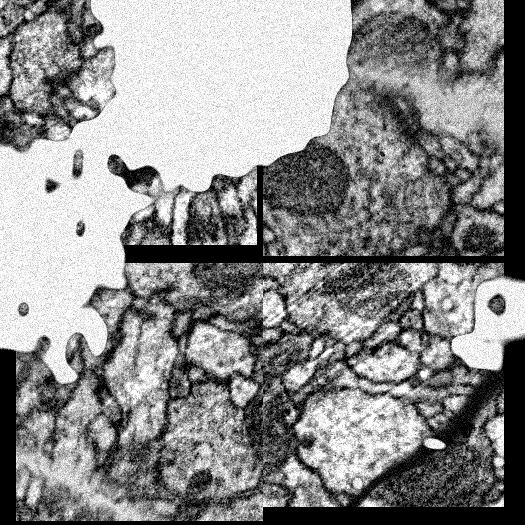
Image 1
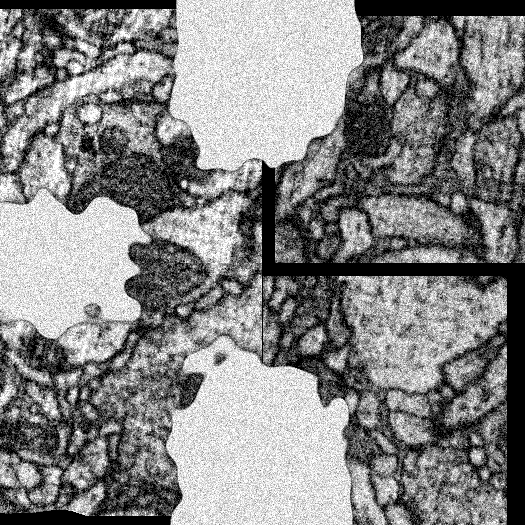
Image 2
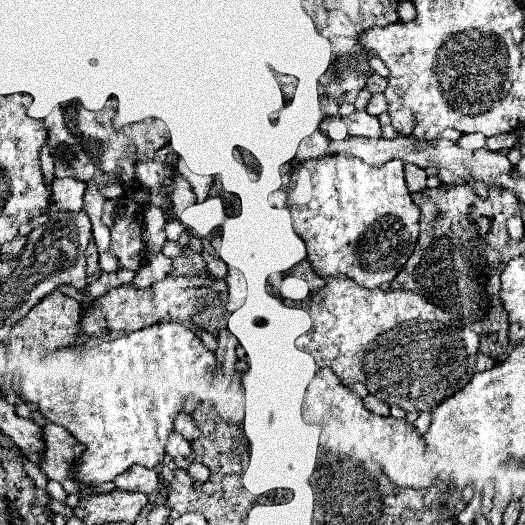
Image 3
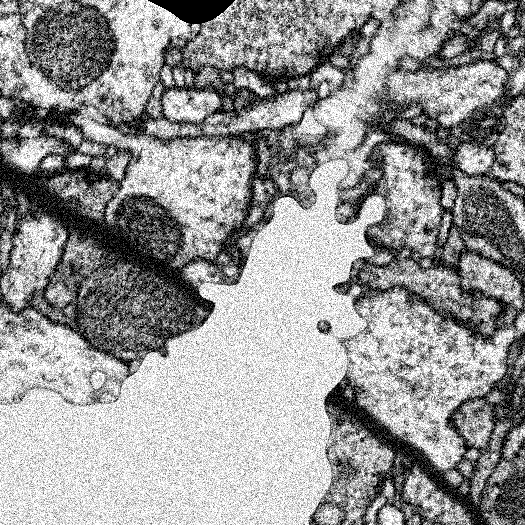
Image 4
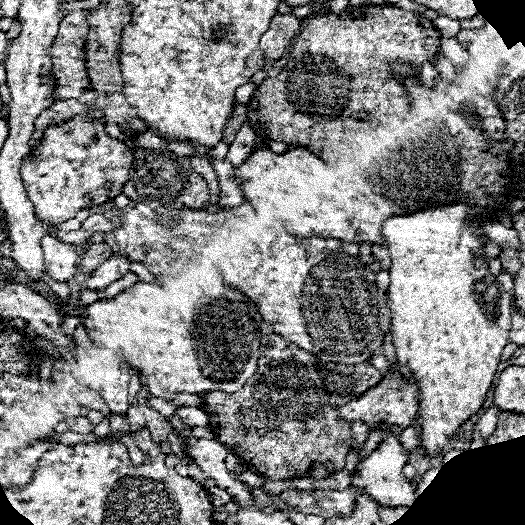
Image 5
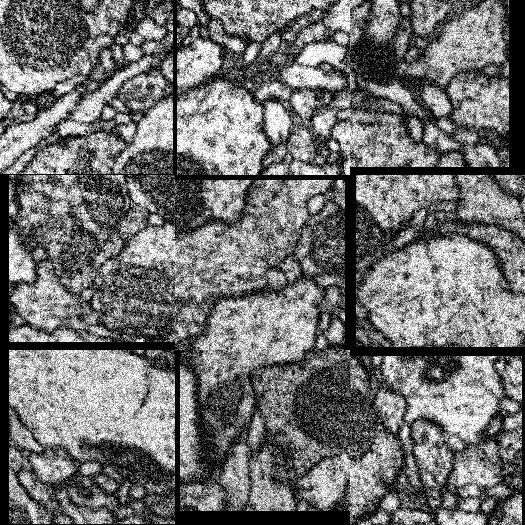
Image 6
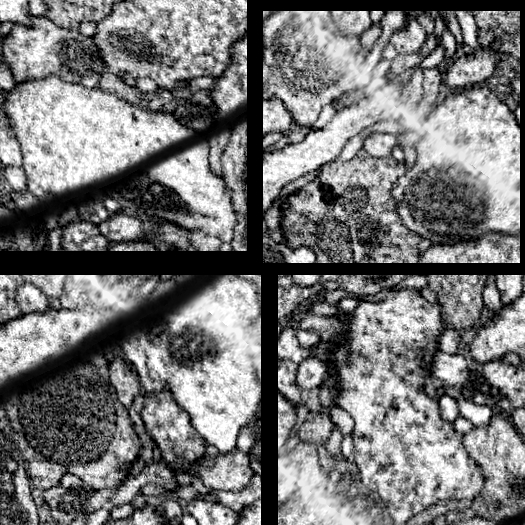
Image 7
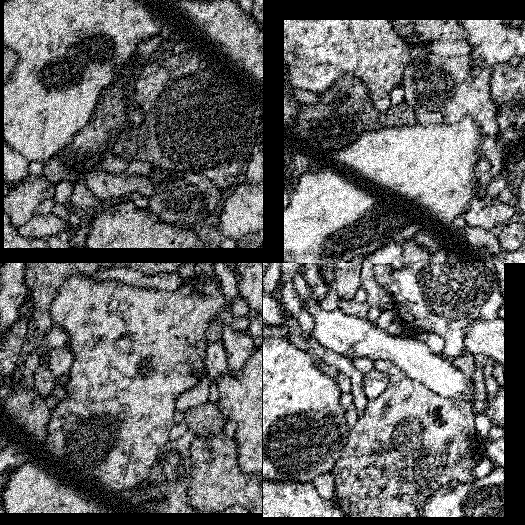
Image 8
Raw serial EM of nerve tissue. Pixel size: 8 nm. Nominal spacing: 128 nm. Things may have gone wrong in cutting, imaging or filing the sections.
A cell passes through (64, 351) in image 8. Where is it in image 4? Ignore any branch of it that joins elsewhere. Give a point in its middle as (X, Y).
(475, 159)

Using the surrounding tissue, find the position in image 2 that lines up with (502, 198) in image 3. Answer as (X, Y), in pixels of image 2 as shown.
(78, 110)

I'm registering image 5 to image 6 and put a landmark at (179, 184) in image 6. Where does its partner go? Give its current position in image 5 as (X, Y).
(199, 322)

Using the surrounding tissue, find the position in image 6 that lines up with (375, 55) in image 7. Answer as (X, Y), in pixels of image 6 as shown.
(119, 37)

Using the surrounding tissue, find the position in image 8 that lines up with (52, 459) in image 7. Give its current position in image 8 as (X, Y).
(225, 163)

